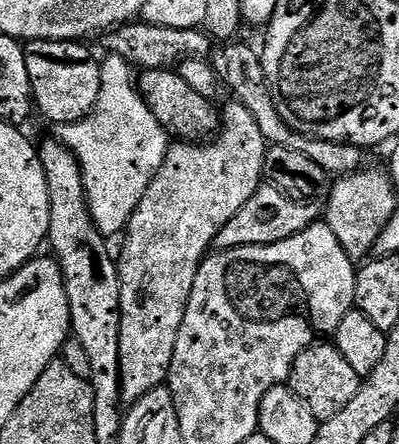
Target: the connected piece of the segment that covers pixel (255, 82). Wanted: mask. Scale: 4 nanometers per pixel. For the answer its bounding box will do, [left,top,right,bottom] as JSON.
[102,22,365,178]

